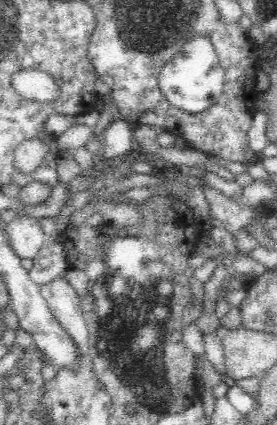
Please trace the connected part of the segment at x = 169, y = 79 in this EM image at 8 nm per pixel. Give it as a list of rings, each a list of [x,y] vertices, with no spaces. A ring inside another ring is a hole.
[[[195,36],[181,47],[159,70],[158,86],[163,96],[175,106],[189,113],[205,111],[221,99],[224,87],[224,69],[211,40],[207,36]]]

